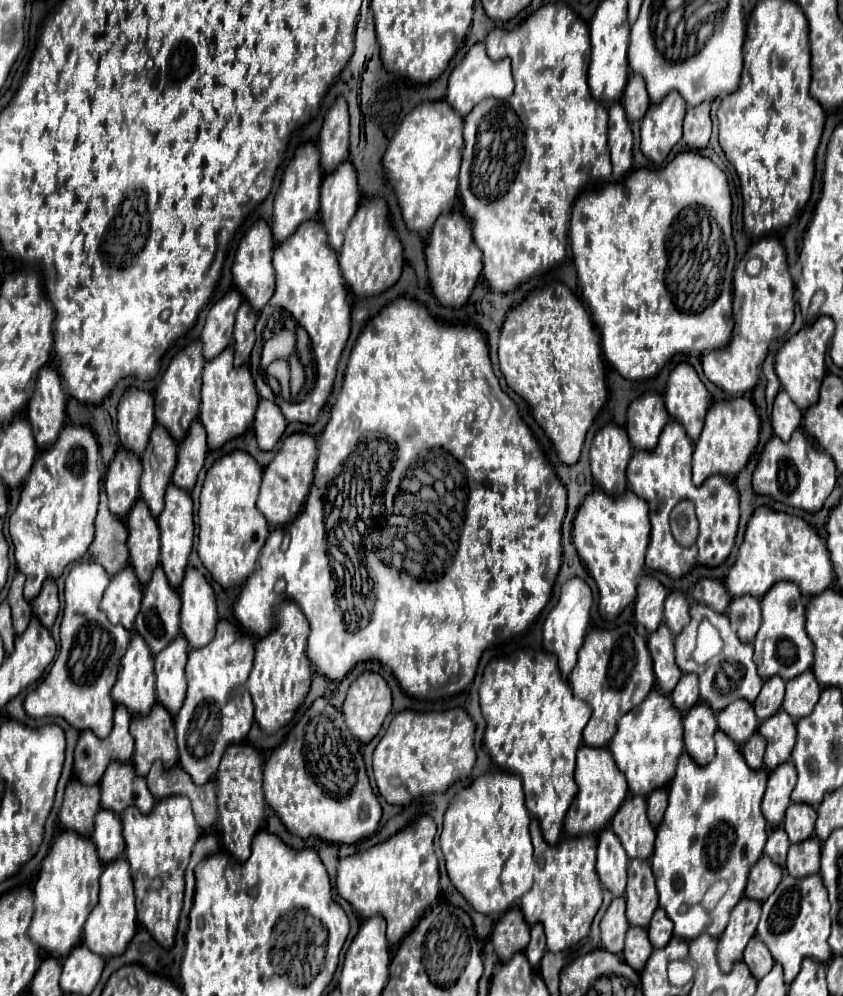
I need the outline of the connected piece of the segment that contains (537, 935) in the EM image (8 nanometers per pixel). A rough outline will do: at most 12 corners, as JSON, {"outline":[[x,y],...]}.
{"outline":[[541,922],[531,928],[525,954],[537,968],[545,954],[545,930]]}

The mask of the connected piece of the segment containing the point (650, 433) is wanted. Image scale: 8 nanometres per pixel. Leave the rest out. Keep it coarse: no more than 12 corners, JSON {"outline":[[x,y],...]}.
{"outline":[[647,392],[627,410],[635,450],[653,450],[669,422],[663,396]]}

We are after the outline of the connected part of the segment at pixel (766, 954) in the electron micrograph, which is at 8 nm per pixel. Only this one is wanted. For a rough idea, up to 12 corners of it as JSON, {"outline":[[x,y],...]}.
{"outline":[[753,936],[743,960],[759,980],[775,960],[767,944]]}

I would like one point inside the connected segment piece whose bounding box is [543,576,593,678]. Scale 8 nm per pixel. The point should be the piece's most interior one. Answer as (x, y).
(564, 628)

